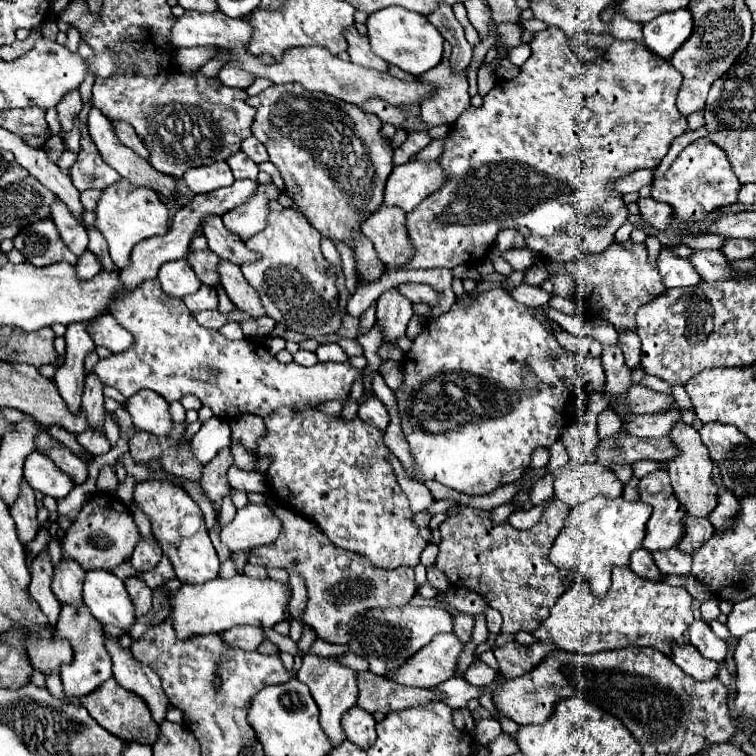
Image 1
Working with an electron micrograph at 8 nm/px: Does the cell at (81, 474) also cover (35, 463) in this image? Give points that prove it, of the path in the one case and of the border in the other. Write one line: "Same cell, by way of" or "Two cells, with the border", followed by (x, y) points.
Two cells, with the border (42, 452), (43, 455), (52, 459), (62, 472), (65, 471), (66, 474), (69, 474), (76, 484)

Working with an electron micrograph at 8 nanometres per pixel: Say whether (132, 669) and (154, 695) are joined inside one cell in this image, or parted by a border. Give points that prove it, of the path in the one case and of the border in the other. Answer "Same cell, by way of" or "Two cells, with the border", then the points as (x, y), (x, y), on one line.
Same cell, by way of (139, 671), (150, 691)

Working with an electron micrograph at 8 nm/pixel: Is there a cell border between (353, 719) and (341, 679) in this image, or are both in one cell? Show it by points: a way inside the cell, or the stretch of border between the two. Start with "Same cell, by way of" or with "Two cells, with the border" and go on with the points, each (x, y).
Two cells, with the border (347, 740), (345, 731), (343, 731), (343, 726), (341, 725), (341, 721), (343, 715), (347, 711), (349, 711), (351, 707), (354, 707), (357, 704)

